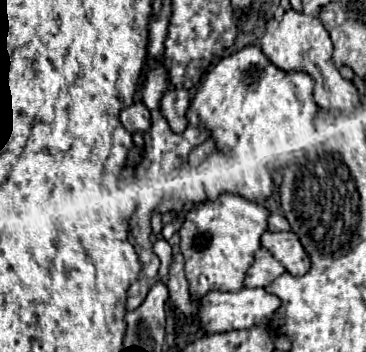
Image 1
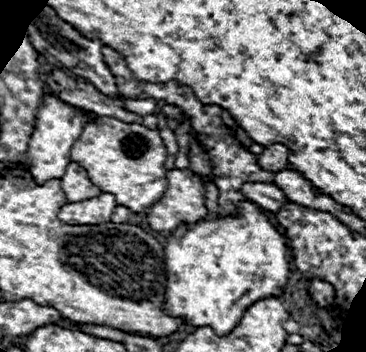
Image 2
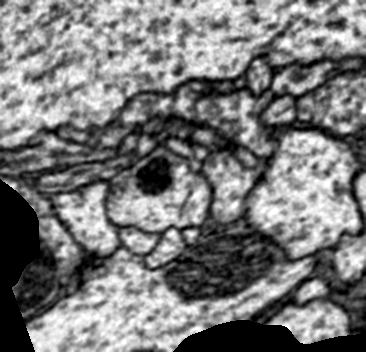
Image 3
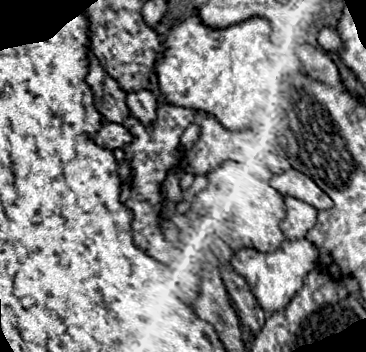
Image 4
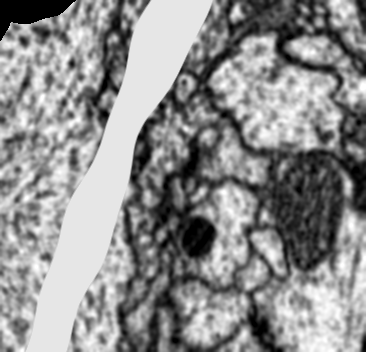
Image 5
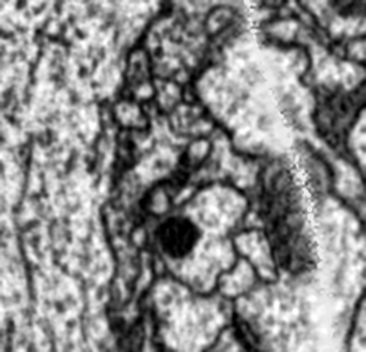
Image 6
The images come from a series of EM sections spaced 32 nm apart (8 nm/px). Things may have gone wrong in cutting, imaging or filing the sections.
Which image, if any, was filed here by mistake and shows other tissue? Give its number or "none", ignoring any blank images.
none

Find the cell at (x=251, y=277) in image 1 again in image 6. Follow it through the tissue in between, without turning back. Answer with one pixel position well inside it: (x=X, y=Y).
(x=241, y=279)

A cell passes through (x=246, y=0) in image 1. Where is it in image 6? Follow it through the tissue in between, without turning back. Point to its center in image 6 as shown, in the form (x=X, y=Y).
(x=220, y=17)

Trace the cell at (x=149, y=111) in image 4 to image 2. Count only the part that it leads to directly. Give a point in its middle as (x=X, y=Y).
(x=267, y=197)

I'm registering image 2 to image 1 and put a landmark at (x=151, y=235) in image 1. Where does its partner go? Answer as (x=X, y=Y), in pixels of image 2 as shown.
(x=167, y=103)

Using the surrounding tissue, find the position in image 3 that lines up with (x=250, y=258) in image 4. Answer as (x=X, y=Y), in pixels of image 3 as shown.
(x=102, y=192)

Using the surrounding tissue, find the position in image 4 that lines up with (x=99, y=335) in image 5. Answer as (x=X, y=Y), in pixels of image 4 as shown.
(x=176, y=332)

